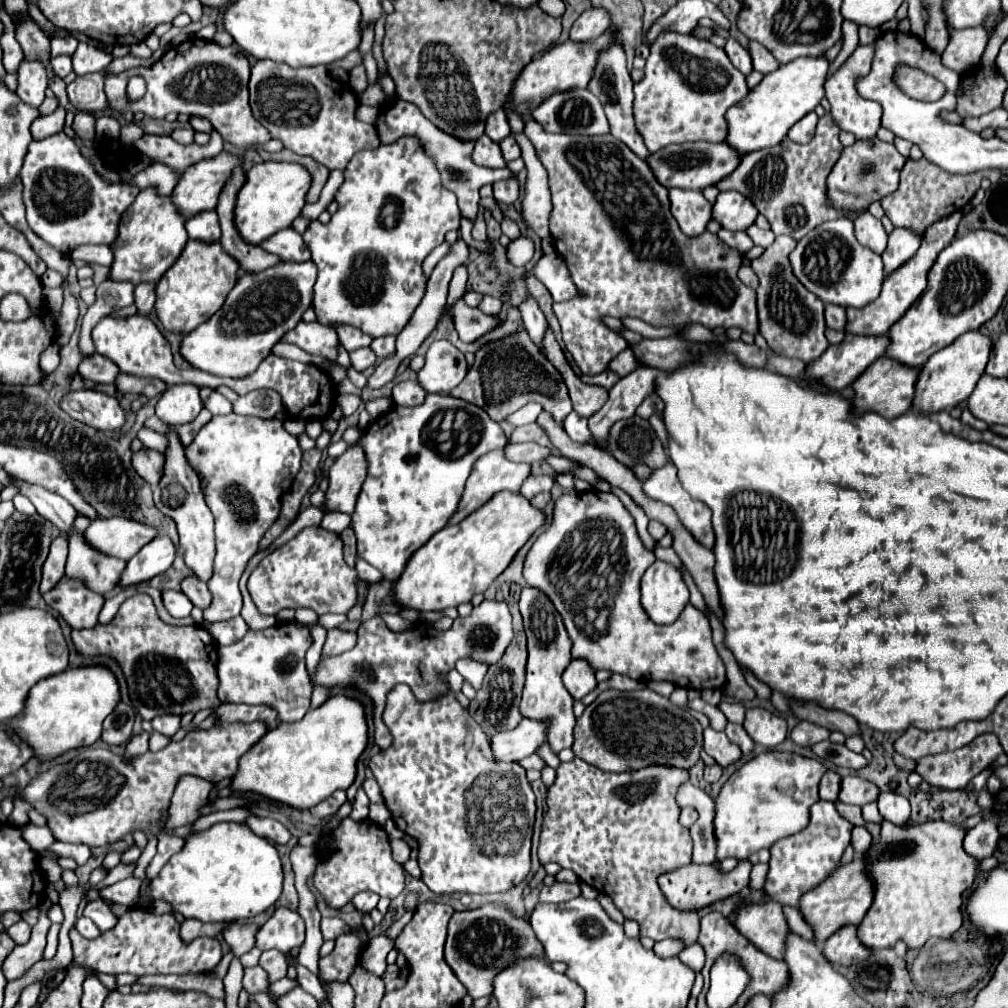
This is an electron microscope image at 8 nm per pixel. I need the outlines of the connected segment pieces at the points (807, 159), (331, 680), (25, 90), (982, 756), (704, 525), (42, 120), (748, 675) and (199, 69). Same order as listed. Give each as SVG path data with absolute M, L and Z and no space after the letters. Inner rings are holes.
M826 113L824 117L820 117L816 135L808 145L794 145L790 139L784 139L778 147L744 155L740 165L728 177L718 181L716 187L718 191L736 189L738 193L742 193L770 221L770 229L774 231L774 235L788 235L796 241L800 241L808 231L812 231L816 225L824 221L840 217L854 219L862 215L866 209L836 209L828 199L826 177L830 175L830 169L842 153L842 143L838 135L840 127L832 119L832 115Z
M484 599L468 617L454 619L454 625L448 631L438 631L430 623L418 623L414 629L394 633L380 617L374 617L360 625L354 649L336 657L322 657L310 679L314 685L336 687L352 695L368 695L374 705L374 741L380 749L386 749L392 743L392 737L382 723L382 711L386 695L396 683L410 685L420 701L434 701L448 693L446 677L458 659L474 659L488 667L496 665L512 639L512 617L504 601Z
M24 57L20 67L18 67L18 97L28 103L38 107L44 101L44 91L48 85L48 73L42 61L38 59L28 59Z
M982 733L968 747L962 747L958 751L922 757L916 763L916 773L926 783L930 783L932 787L940 787L940 789L952 791L952 789L958 789L958 787L966 787L966 783L970 783L970 779L974 779L980 771L984 771L986 767L990 767L1000 753L1004 753L1004 751L1002 751L1002 747L998 743L998 737L994 733Z
M672 463L656 469L652 477L642 483L642 491L646 497L670 505L686 531L706 549L714 549L716 537L710 523L710 509L702 505L702 501L690 497L690 493L682 487L678 471Z
M59 106L59 116L51 116L48 117L38 117L34 123L32 123L32 127L30 127L30 131L32 131L32 137L34 139L44 139L46 135L52 135L59 131L62 131L65 124L66 111Z
M741 668L746 682L755 690L756 695L760 699L769 700L771 697L771 689L763 682L759 681L750 671Z
M188 39L178 47L166 51L160 61L152 67L134 67L120 75L106 77L106 99L112 111L144 113L154 119L164 119L168 113L186 113L208 119L224 141L246 151L254 145L264 145L272 137L262 127L248 103L248 79L250 63L238 45L222 47L206 39ZM130 77L142 77L146 81L146 95L138 101L130 101L126 95L126 85Z

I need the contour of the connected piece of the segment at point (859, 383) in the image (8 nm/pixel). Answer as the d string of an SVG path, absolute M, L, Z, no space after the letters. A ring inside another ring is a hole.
M886 357L876 359L876 363L870 365L852 383L852 389L854 389L852 409L854 409L854 413L864 415L864 413L872 411L872 413L878 413L886 419L896 419L900 415L904 415L912 405L916 377L918 377L918 369L914 369L914 367L902 367L900 363L890 363L890 359L886 359Z

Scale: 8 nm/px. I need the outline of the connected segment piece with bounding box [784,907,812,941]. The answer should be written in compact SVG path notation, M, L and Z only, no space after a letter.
M784 907L784 915L786 915L786 923L790 929L794 929L794 933L806 937L812 941L812 931L810 925L804 923L804 917L800 915L800 911L796 907Z

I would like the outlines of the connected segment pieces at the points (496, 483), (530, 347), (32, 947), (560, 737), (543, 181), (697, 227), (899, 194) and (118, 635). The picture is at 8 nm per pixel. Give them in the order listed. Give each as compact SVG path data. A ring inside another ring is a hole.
M498 449L498 451L490 451L486 455L482 455L474 467L472 467L472 473L466 481L466 489L464 489L464 495L458 503L458 509L456 513L448 519L448 525L456 525L460 523L464 517L468 517L472 511L480 509L486 501L492 499L492 495L496 495L498 491L520 491L524 479L530 475L530 465L528 463L512 463L504 457L504 451Z
M524 329L516 335L508 335L480 347L480 351L476 351L474 365L468 369L468 375L458 387L454 387L454 391L450 391L450 395L482 407L490 419L498 423L530 401L540 403L558 425L562 425L566 415L572 411L572 401L562 375L546 359L546 355L538 351L538 345Z
M46 899L46 903L42 903L40 907L40 919L38 923L32 927L32 937L28 943L24 945L16 945L12 949L12 953L6 957L4 961L4 975L8 981L14 981L18 977L22 977L36 961L40 961L44 957L44 945L46 945L46 933L50 927L50 921L46 917L46 909L52 905L50 899Z
M524 587L520 593L520 613L524 617L524 629L526 629L528 658L526 664L526 685L524 685L524 695L520 703L520 711L524 717L534 719L534 721L544 721L552 719L550 729L548 729L548 743L554 753L560 753L566 747L572 747L572 729L576 723L572 705L574 699L562 685L562 671L570 663L570 649L572 649L572 639L566 633L566 627L562 623L560 613L554 609L552 601L542 593L540 589L534 587Z
M524 133L514 135L518 139L518 145L522 149L522 159L528 169L528 181L524 187L524 199L522 199L522 217L524 221L540 236L550 236L550 213L552 213L552 201L550 201L550 189L548 189L548 175L542 163L538 161L532 143L526 139Z
M670 189L670 211L680 229L688 237L696 237L706 231L706 223L712 217L712 205L704 199L702 191Z
M922 157L918 161L914 161L914 159L906 161L906 165L904 165L904 169L900 173L900 187L892 195L886 195L880 203L882 203L884 211L886 211L886 217L894 223L894 227L910 227L910 229L914 229L916 233L922 235L928 225L936 223L942 217L948 217L948 215L952 215L956 211L962 211L970 203L970 199L974 197L974 193L978 189L980 189L978 173L974 173L974 175L952 175L952 173L946 173L940 167L936 167L934 163L928 163L928 159Z
M134 595L120 605L120 611L108 625L72 631L72 643L84 657L112 657L128 683L134 709L152 719L162 713L184 715L200 709L218 709L222 701L216 697L218 653L216 641L202 625L176 627L164 623L156 615L156 607L148 595Z

